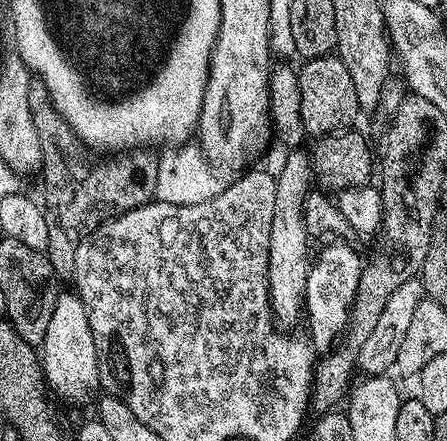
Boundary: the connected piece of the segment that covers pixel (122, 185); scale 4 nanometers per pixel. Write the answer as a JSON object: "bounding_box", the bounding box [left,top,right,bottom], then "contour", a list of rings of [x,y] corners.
{"bounding_box":[29,84,157,280],"contour":[[[44,84],[29,85],[31,114],[39,134],[41,167],[39,176],[45,179],[43,207],[47,218],[47,246],[45,252],[53,267],[54,277],[73,280],[76,250],[85,236],[89,236],[107,220],[124,212],[135,210],[152,201],[157,195],[157,161],[149,150],[129,150],[124,154],[105,158],[102,164],[93,164],[90,149],[73,133],[73,127],[53,109],[53,103]]]}

